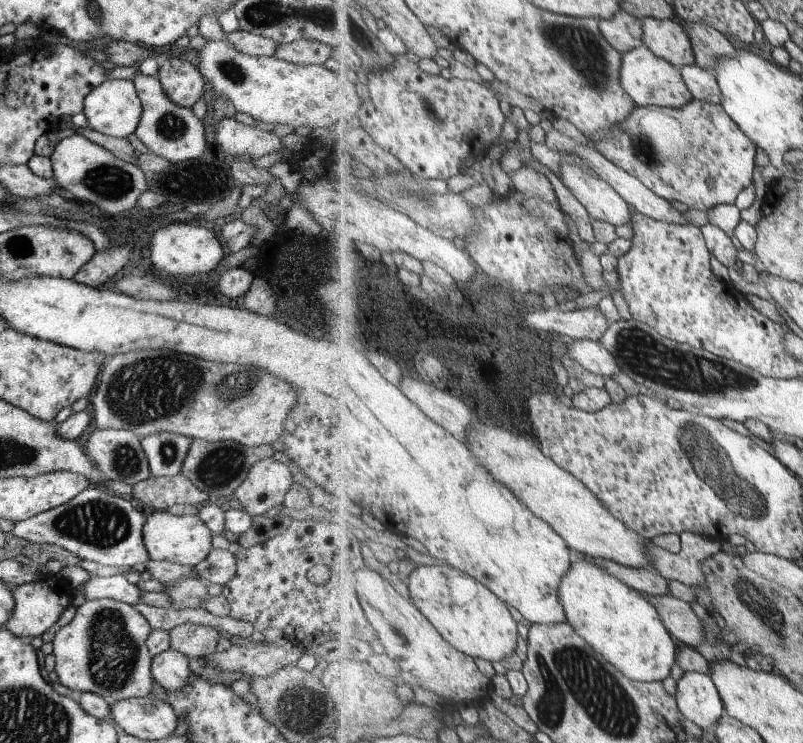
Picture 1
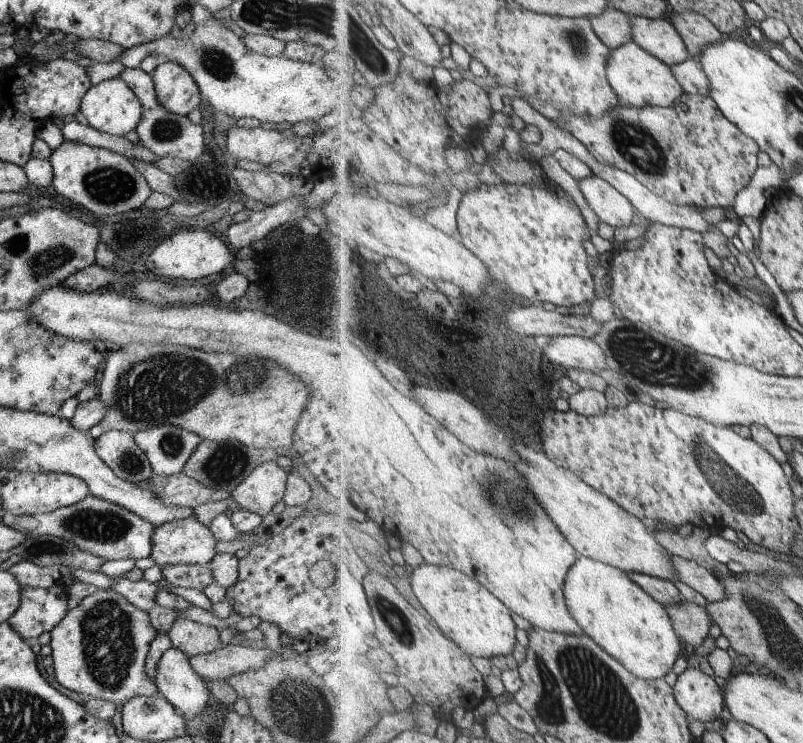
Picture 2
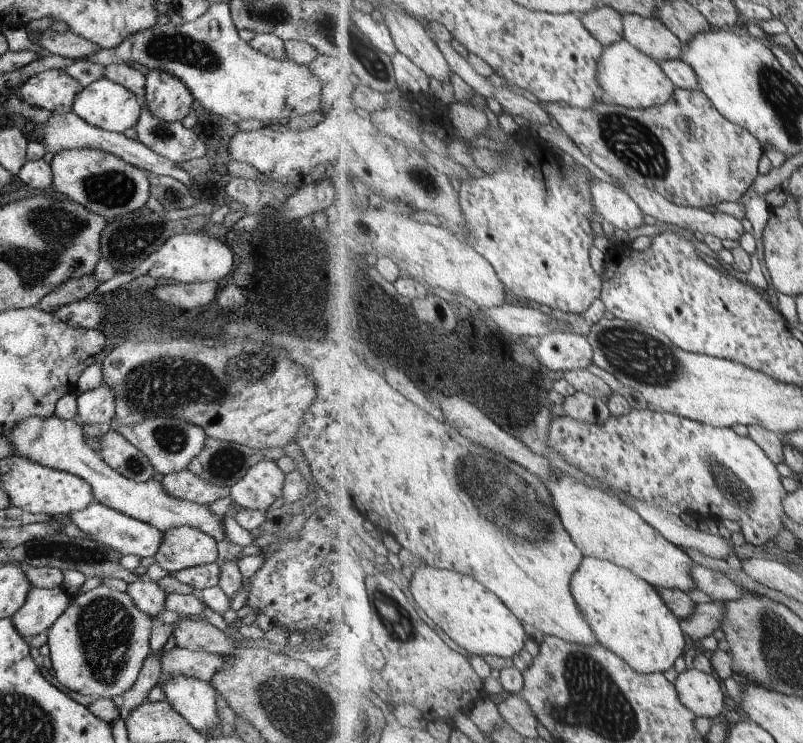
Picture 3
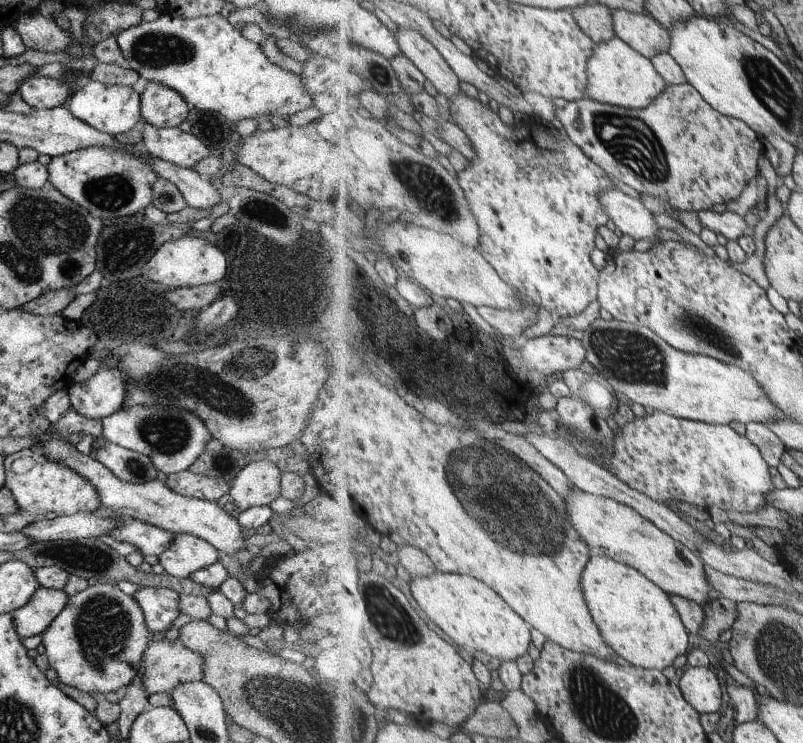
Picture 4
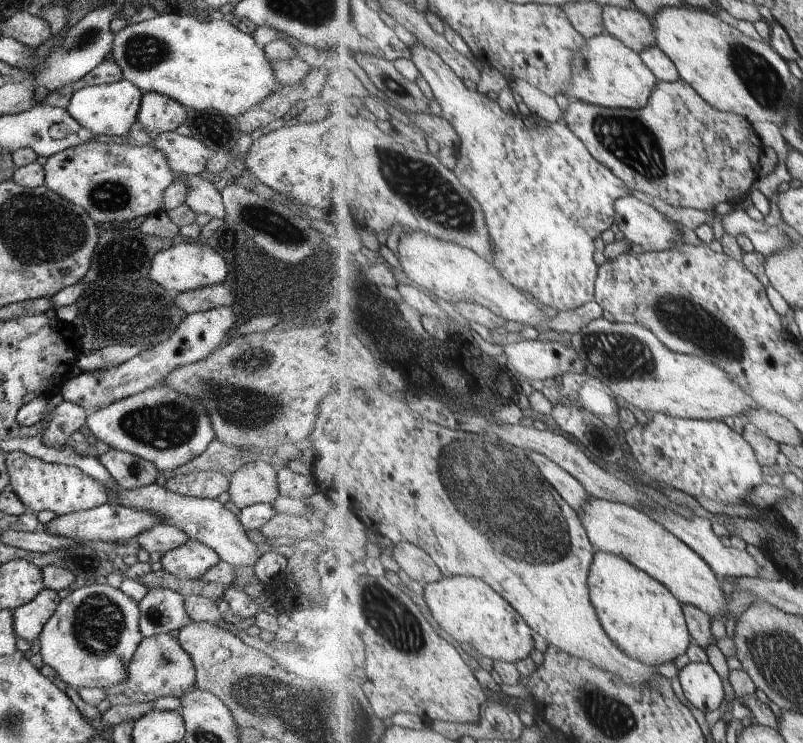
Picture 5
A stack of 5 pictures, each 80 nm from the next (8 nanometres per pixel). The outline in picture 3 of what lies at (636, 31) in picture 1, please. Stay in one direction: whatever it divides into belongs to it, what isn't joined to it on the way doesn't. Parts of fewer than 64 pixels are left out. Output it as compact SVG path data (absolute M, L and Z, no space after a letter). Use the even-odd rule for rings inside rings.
M601 5L582 15L585 26L605 47L625 40L624 16L615 8Z

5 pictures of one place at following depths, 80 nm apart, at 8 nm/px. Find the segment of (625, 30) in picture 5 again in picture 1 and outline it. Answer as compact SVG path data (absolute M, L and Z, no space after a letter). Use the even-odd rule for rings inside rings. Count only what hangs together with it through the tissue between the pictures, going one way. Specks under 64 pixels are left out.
M642 19L644 44L661 58L683 68L696 64L692 38L680 19Z

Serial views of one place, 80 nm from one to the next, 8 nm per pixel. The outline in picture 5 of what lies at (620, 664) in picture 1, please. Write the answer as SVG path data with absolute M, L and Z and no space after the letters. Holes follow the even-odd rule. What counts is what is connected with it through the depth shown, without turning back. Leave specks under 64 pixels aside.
M596 551L588 578L591 600L607 634L625 654L655 667L687 654L691 633L682 602L664 584L633 563Z

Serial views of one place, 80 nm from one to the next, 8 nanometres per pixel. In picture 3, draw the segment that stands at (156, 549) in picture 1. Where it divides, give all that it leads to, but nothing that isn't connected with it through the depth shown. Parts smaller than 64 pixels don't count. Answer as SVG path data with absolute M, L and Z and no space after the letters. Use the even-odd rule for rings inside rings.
M178 526L161 534L153 557L167 574L217 562L216 540L197 527Z

